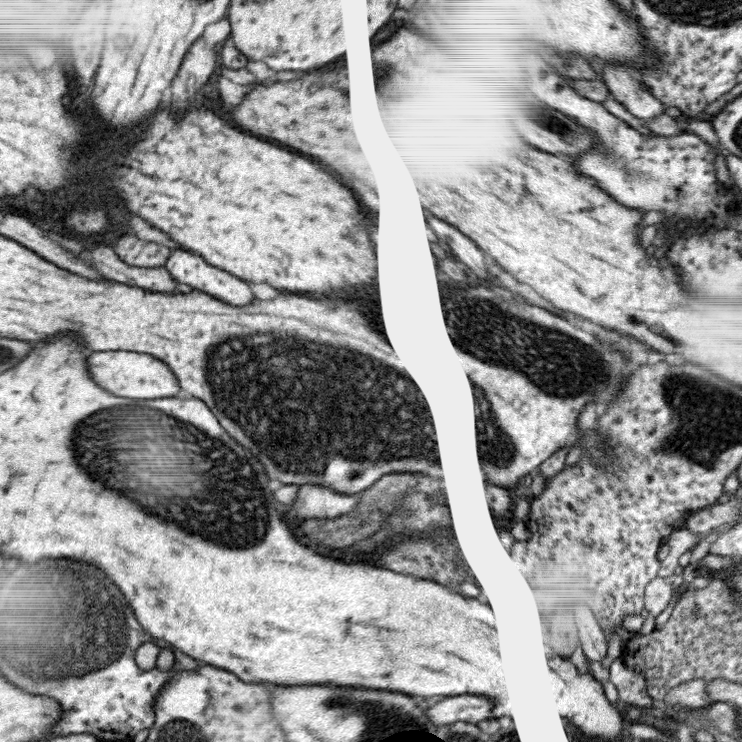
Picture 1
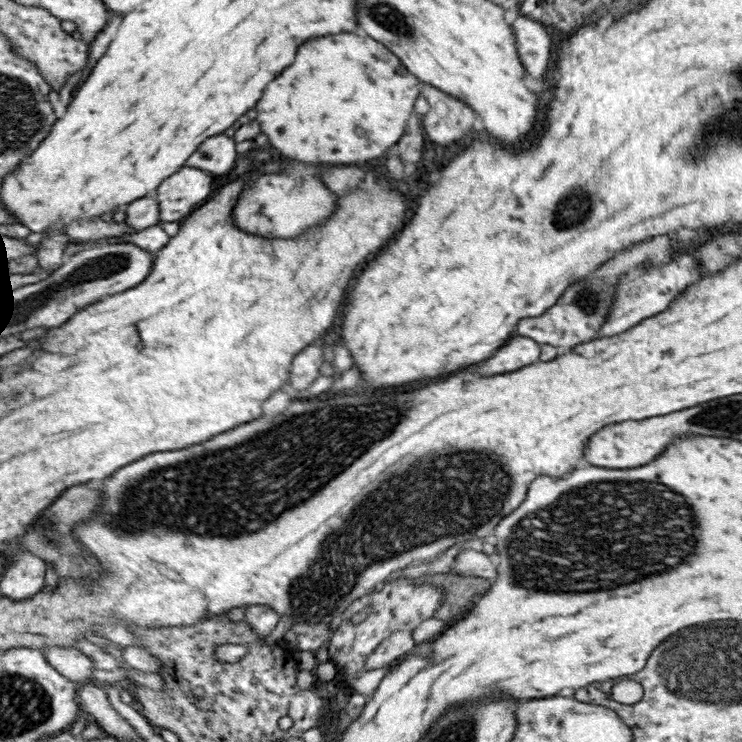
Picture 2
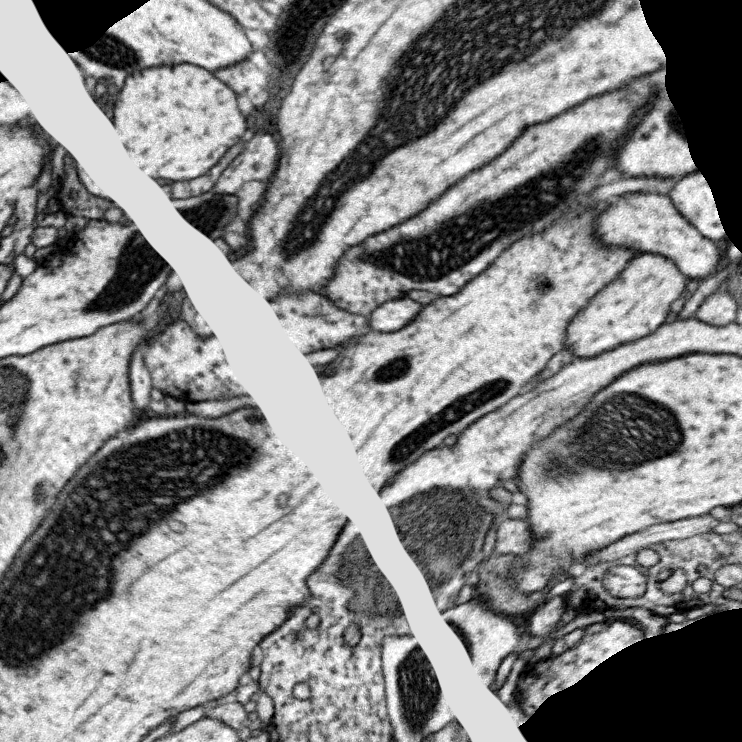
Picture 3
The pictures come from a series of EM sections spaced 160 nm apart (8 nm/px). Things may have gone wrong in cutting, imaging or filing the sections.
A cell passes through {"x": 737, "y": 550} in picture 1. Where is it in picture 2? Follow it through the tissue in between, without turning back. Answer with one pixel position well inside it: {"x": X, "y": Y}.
{"x": 74, "y": 665}

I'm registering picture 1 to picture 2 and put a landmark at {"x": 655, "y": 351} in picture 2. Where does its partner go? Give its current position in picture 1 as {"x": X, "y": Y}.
{"x": 65, "y": 297}

